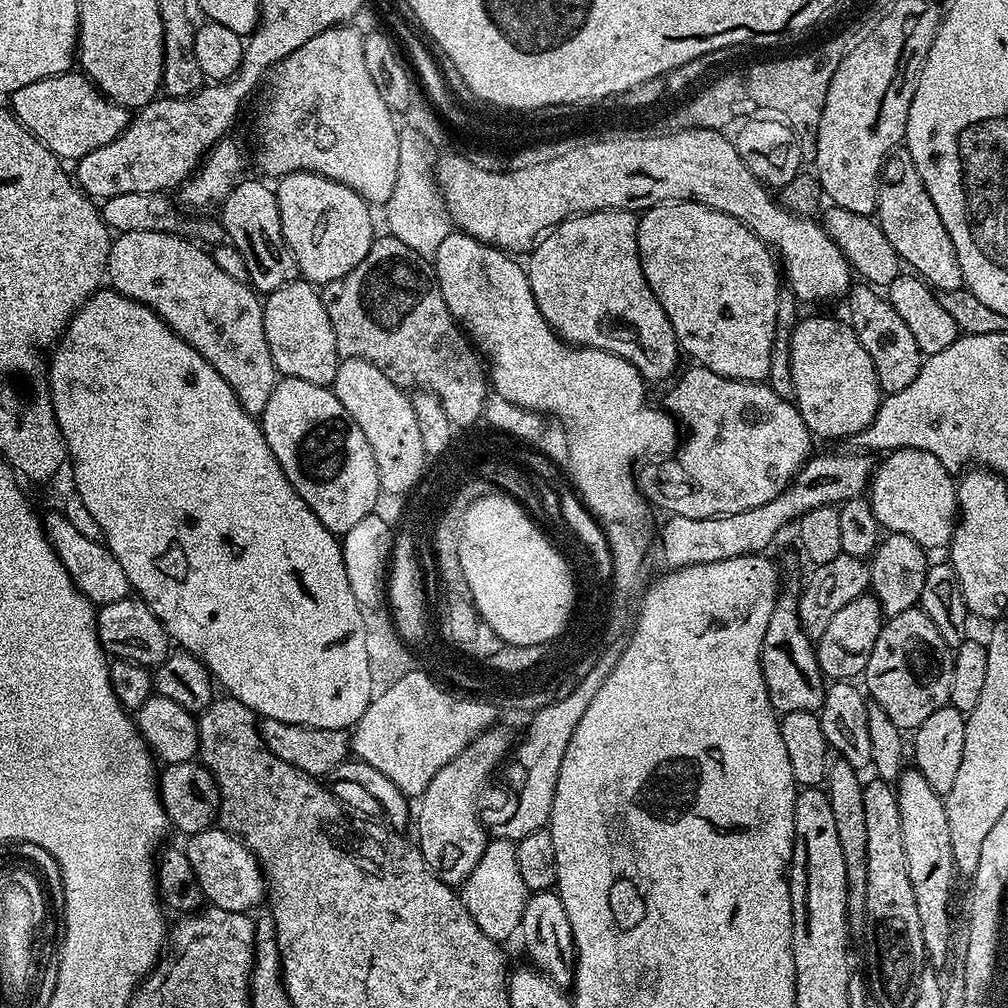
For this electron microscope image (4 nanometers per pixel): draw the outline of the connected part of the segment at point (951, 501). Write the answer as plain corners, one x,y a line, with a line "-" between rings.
898,448
881,460
875,465
870,481
874,518
878,518
881,529
888,534
897,532
906,535
925,550
947,549
958,519
957,481
953,473
942,466
934,454
926,454
926,450

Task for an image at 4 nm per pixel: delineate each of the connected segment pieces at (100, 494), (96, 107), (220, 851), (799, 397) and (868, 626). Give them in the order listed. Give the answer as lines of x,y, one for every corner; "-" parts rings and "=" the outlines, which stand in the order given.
98,290
83,307
72,315
64,330
63,338
56,341
50,353
48,378
52,390
52,405
60,436
64,439
67,459
72,464
72,480
76,483
75,495
82,498
86,510
98,521
103,543
118,558
122,570
126,570
128,587
162,622
169,637
176,640
183,651
203,660
212,673
215,683
225,689
227,695
245,704
257,717
297,724
322,730
351,729
372,703
370,693
370,669
366,654
366,631
362,624
362,605
350,590
350,578
346,578
343,550
337,533
330,531
306,506
306,502
294,490
286,478
274,450
266,442
257,417
251,416
238,402
230,382
194,350
165,320
150,311
148,305
126,298
115,290
=
76,70
30,82
30,86
14,90
10,100
10,111
16,121
64,162
81,160
90,150
114,142
130,119
129,109
102,95
87,76
=
213,826
201,832
191,833
187,840
186,851
190,866
194,870
194,878
202,890
205,901
211,907
251,913
252,907
259,900
265,899
264,872
260,869
256,855
238,837
219,826
=
808,316
805,320
803,317
792,331
790,342
796,391
795,406
813,437
825,436
828,440
840,440
843,436
855,438
859,432
866,430
882,399
880,383
874,374
874,362
870,362
870,354
862,350
862,342
858,342
852,325
843,319
840,320
835,320
832,316
=
872,594
854,598
830,618
825,632
814,642
818,666
829,681
855,681
863,677
866,666
870,662
870,654
874,654
874,642
878,642
878,634
882,630
886,615
879,602

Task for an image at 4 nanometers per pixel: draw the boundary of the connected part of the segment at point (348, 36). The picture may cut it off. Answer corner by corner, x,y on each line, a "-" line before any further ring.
351,23
340,24
336,28
331,28
310,38
310,42
298,46
298,50
294,50
294,54
290,54
271,69
266,80
266,84
269,84
268,93
265,94
264,105
261,106
260,113
256,116
256,164
265,172
265,174
263,173
265,177
279,178
288,176
291,172
313,172
354,190
354,194
358,194
370,206
377,206
376,204
384,206
394,191
394,184
398,177
398,121
396,122
397,117
392,109
386,106
386,102
382,102
382,94
378,94
378,86
374,86
374,81
370,79
370,73
366,70
365,33
352,27

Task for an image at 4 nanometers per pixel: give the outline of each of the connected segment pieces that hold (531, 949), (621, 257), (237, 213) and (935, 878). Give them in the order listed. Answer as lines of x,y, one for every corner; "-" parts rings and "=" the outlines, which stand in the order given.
549,890
529,895
522,910
518,936
524,939
524,948
536,971
554,981
561,990
567,989
576,978
576,947
570,918
566,918
566,906
562,906
559,892
=
611,208
605,212
587,212
581,216
570,216
556,225
551,232
540,237
528,258
526,271
530,290
538,302
538,310
552,320
553,329
565,345
605,350
610,345
607,332
599,335
595,329
596,324
605,316
622,316
636,324
640,331
640,339
646,346
647,353
632,362
645,381
664,380
677,371
676,359
682,356
679,344
667,323
661,322
664,313
662,306
658,298
654,298
654,290
650,290
646,282
646,274
642,274
642,262
638,254
637,213
=
241,179
232,187
230,194
224,197
219,205
221,208
218,219
221,226
224,227
227,243
233,244
238,250
238,254
242,254
242,259
246,262
247,283
257,293
267,294
294,282
300,276
300,271
298,262
294,262
294,254
290,250
290,246
286,246
286,238
282,234
282,218
278,214
278,198
275,191
271,187
267,188
263,184
263,182
265,183
263,179
260,179
261,181
248,179
=
915,766
905,767
898,783
895,785
898,798
898,814
902,814
902,842
906,846
906,863
910,865
910,882
914,886
914,898
918,898
918,915
922,917
922,946
927,963
933,969
947,965
950,960
954,927
952,928
952,912
948,907
952,904
952,882
958,878
954,850
950,850
950,822
946,822
946,806
944,796
922,778

